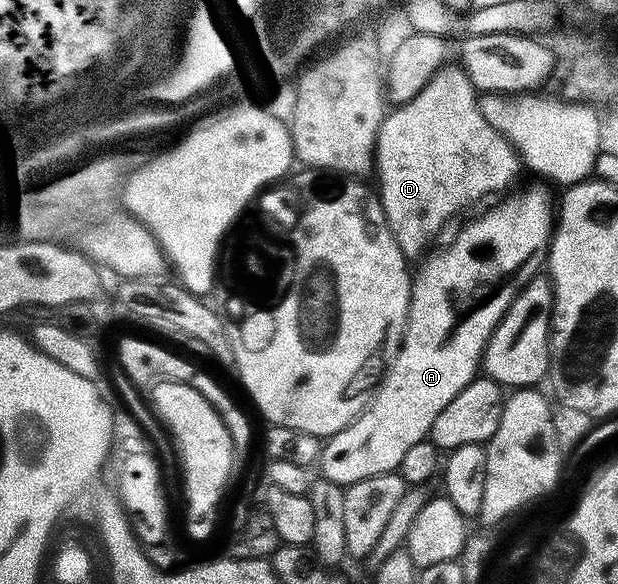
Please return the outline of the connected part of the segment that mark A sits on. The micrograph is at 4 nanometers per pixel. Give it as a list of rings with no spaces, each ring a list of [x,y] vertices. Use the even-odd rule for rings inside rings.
[[[529,188],[518,196],[509,194],[502,204],[486,210],[461,228],[461,233],[442,252],[434,251],[420,261],[421,269],[415,272],[409,290],[409,313],[405,323],[405,336],[401,347],[392,357],[381,383],[372,393],[365,409],[352,424],[339,430],[324,441],[319,461],[320,475],[332,484],[348,486],[375,474],[398,471],[403,454],[415,446],[415,442],[426,439],[431,422],[439,410],[473,380],[478,379],[482,367],[481,356],[497,323],[506,314],[508,307],[521,288],[542,271],[547,260],[549,245],[555,227],[555,204],[541,188]]]

